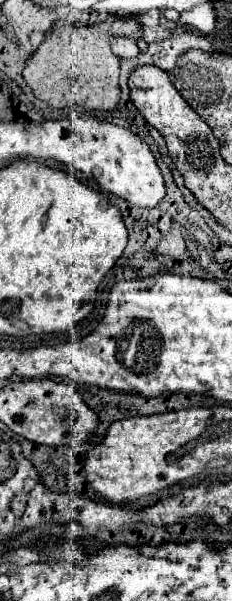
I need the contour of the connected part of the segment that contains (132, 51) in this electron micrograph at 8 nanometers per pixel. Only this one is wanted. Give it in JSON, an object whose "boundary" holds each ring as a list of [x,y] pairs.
{"boundary":[[[117,37],[111,41],[111,49],[117,57],[121,59],[133,59],[139,55],[139,47],[135,39],[125,39],[125,37]]]}

